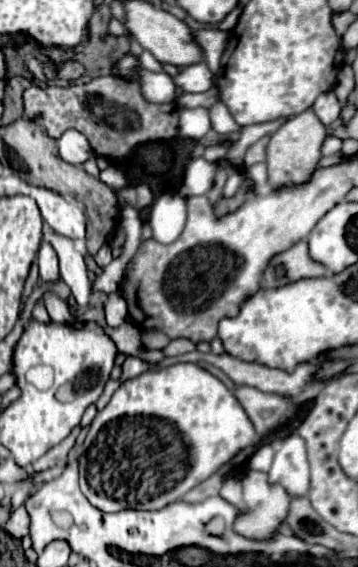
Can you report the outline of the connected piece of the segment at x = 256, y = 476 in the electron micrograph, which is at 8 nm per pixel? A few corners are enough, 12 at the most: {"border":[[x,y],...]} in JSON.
{"border":[[248,472],[234,530],[268,542],[290,512],[290,494],[266,472]]}

